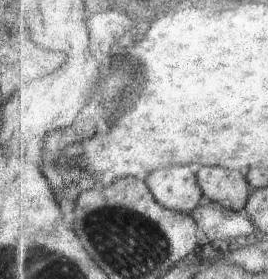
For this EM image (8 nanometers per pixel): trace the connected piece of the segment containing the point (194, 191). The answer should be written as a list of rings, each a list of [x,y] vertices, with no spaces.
[[[172,166],[168,170],[158,170],[148,182],[158,202],[181,213],[194,214],[205,197],[192,166]]]

